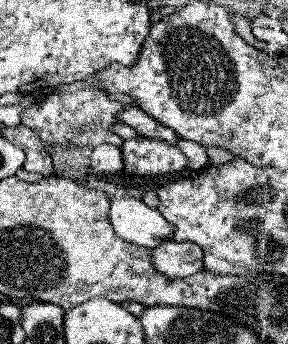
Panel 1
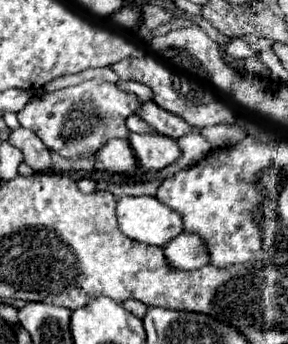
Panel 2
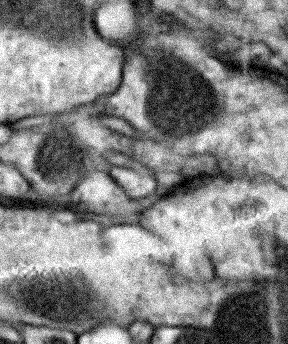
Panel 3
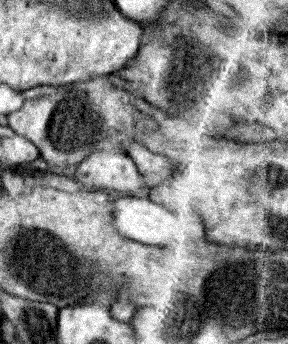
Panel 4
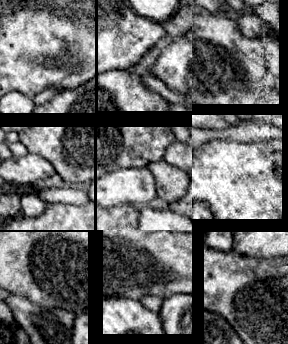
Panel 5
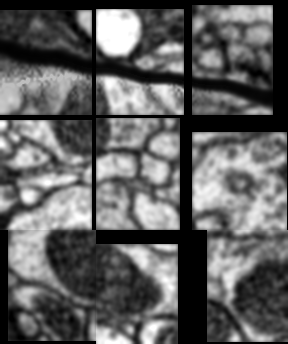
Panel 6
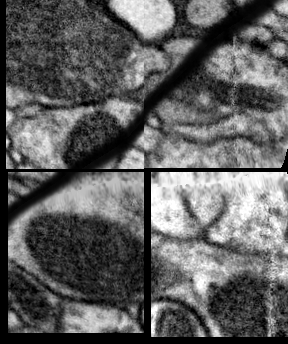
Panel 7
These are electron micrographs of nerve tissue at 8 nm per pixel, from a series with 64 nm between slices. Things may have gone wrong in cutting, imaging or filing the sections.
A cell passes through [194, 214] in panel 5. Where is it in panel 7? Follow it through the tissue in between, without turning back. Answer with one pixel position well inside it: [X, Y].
[207, 205]

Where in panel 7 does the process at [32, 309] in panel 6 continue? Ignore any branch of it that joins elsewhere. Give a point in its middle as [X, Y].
[35, 302]

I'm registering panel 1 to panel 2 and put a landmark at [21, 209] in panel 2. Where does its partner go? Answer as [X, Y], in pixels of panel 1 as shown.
[19, 208]

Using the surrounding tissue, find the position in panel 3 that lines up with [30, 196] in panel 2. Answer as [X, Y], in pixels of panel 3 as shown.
[13, 227]

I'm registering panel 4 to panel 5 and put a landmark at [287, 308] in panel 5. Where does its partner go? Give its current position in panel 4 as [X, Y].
[257, 296]

